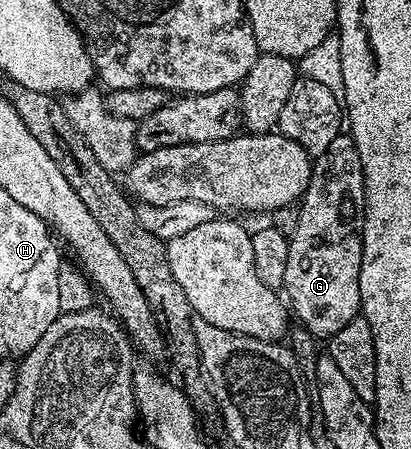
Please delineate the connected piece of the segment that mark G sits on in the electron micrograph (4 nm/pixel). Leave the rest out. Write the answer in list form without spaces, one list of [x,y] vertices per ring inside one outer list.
[[[342,134],[338,138],[334,138],[334,142],[330,142],[330,146],[326,146],[324,153],[313,159],[310,182],[303,196],[298,201],[298,207],[300,210],[298,214],[298,226],[288,236],[289,257],[286,263],[286,274],[282,288],[284,292],[288,291],[286,300],[290,305],[291,311],[294,313],[295,319],[297,316],[300,319],[297,321],[299,321],[311,336],[316,337],[317,341],[324,342],[334,334],[338,334],[338,330],[342,330],[342,326],[346,326],[346,322],[350,322],[355,316],[361,315],[360,267],[362,266],[362,242],[364,241],[362,235],[364,231],[364,171],[362,170],[362,158],[358,158],[358,146],[354,146],[351,135]]]

